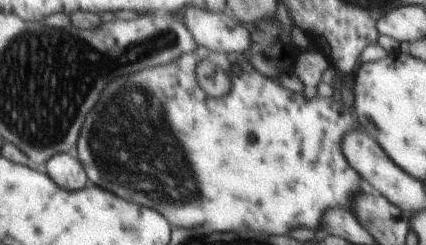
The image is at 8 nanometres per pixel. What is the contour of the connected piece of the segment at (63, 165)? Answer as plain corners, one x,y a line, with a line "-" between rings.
59,153
55,157
50,157
43,166
43,170
63,189
77,189
87,185
87,177
81,163
71,155

